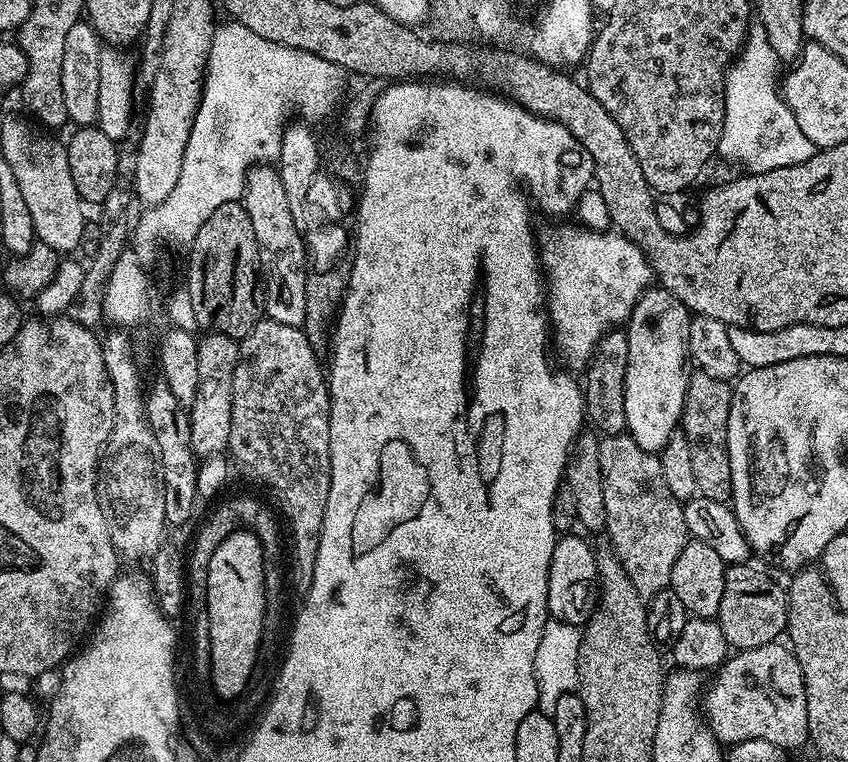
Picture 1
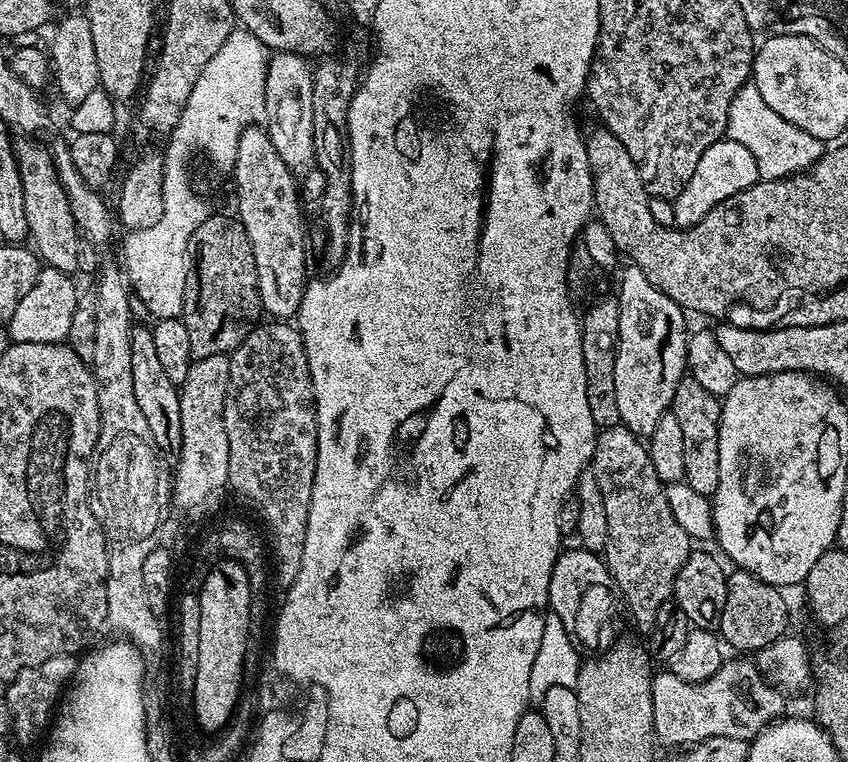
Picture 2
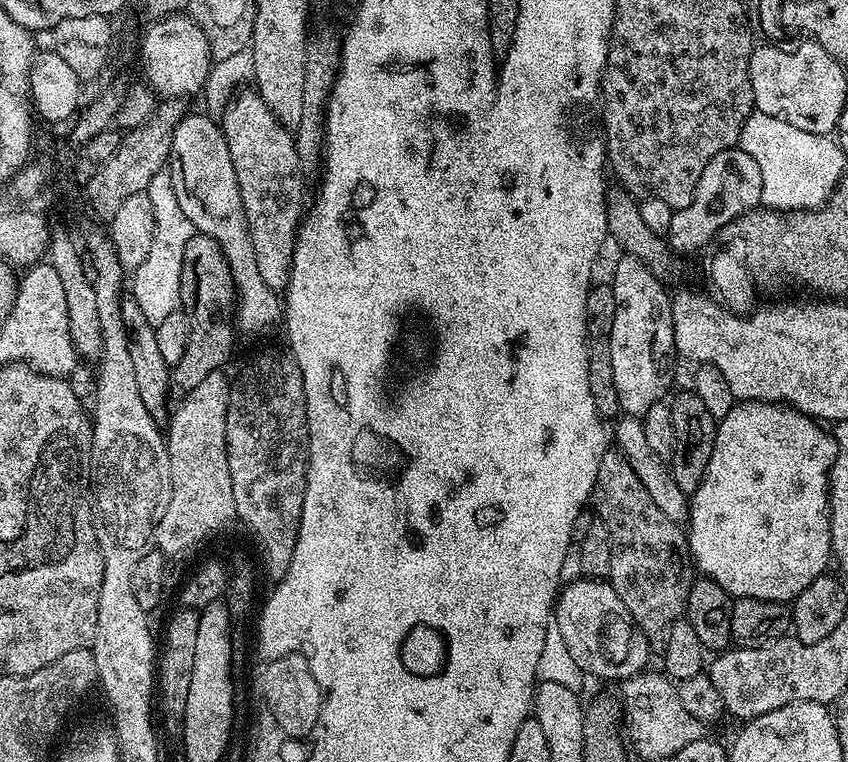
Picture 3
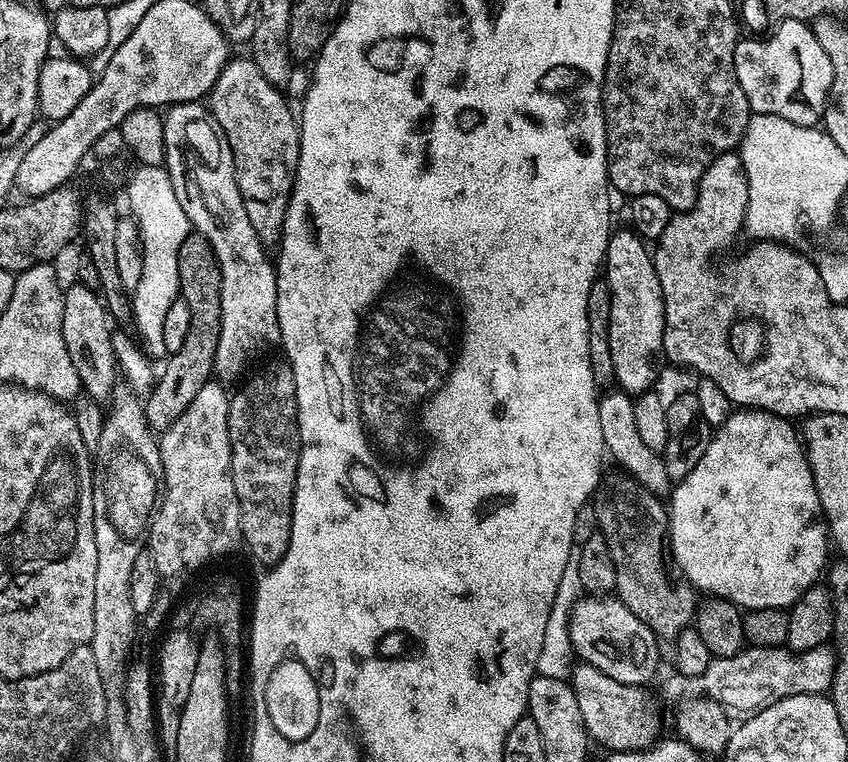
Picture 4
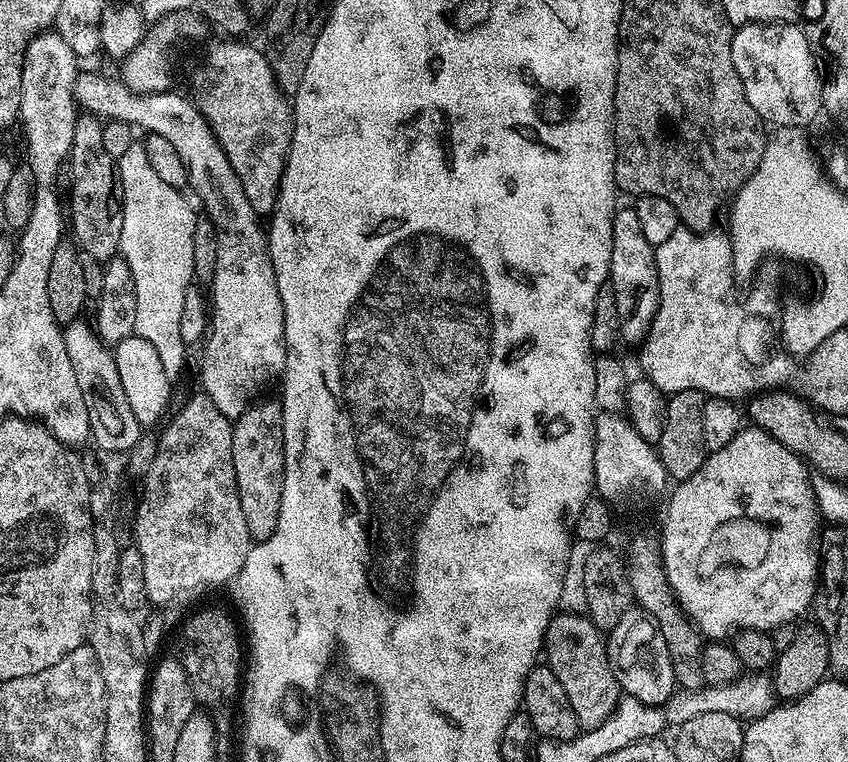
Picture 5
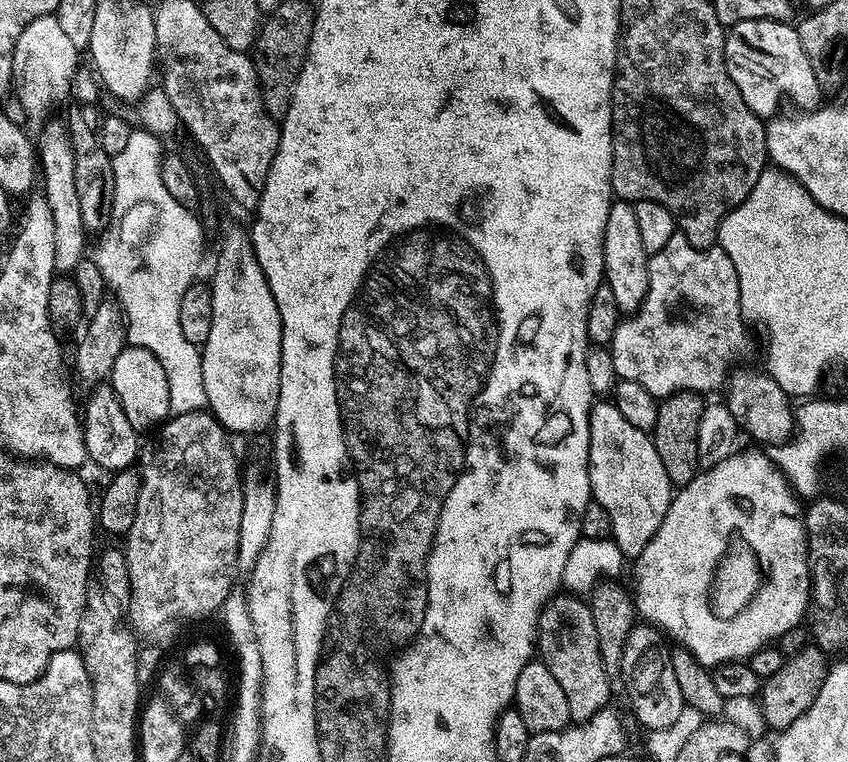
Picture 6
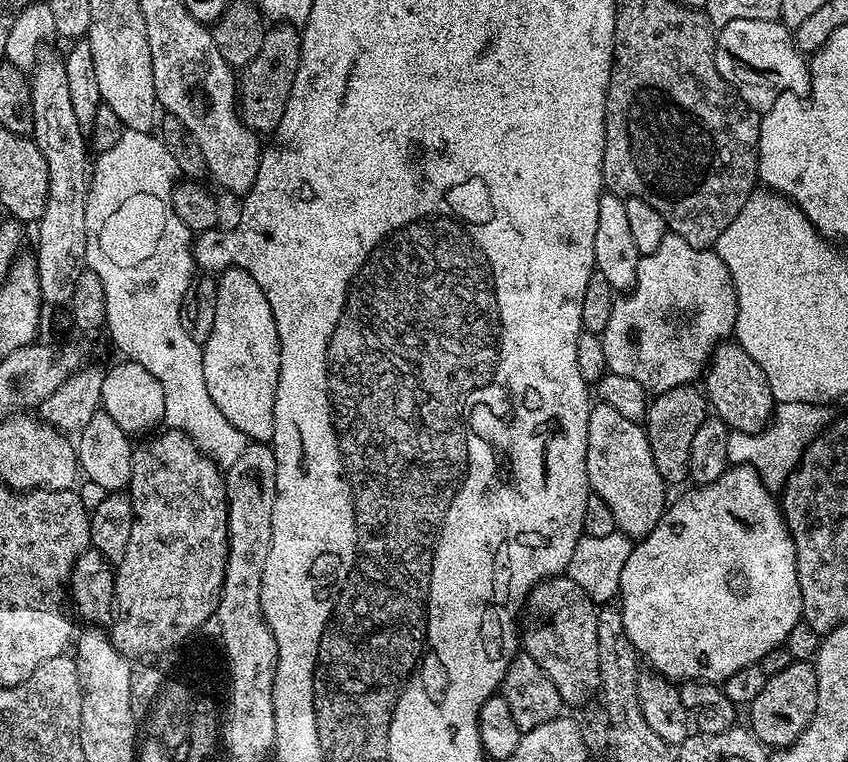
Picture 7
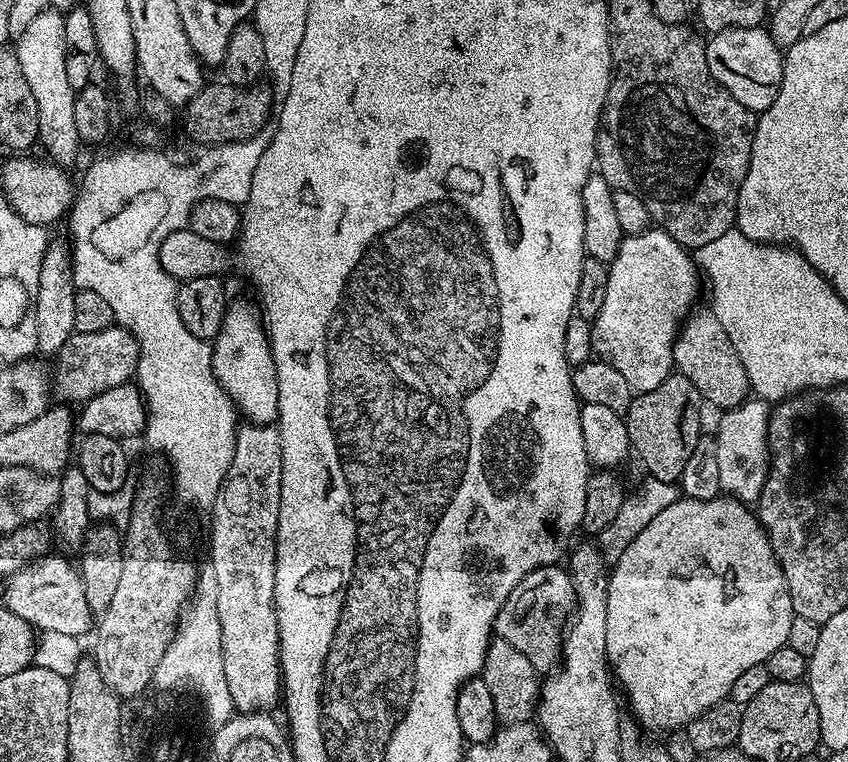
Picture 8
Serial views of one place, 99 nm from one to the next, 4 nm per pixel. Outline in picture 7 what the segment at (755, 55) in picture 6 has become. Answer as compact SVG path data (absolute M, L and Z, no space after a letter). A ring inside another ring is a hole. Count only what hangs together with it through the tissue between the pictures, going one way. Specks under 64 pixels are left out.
M738 18L734 22L726 22L724 28L716 33L716 65L718 74L726 78L730 88L733 88L751 108L758 113L765 113L774 106L774 102L785 94L801 98L809 95L812 87L812 73L805 53L796 46L793 33L785 28L779 20L751 20Z

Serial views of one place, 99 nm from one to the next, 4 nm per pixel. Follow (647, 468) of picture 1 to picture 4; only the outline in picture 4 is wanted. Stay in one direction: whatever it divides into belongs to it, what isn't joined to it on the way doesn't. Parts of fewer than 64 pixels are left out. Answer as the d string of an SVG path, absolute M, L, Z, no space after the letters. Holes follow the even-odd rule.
M631 478L616 480L612 485L601 487L595 493L594 505L599 524L599 535L606 538L612 551L614 566L616 567L616 591L618 599L630 609L642 622L648 624L648 629L656 635L656 640L663 649L665 661L672 662L676 658L673 647L682 634L693 623L698 607L698 593L683 575L678 571L670 551L668 538L668 508L659 495L646 490L638 481Z

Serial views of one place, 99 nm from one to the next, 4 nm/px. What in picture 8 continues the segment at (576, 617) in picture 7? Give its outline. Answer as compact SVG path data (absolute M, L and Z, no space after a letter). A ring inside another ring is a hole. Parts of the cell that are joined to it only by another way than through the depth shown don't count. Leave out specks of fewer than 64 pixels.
M558 564L536 567L530 574L526 574L514 586L510 598L503 603L495 616L493 633L521 651L538 674L548 674L559 667L563 649L563 628L575 613L578 603L571 573L565 567L560 567Z

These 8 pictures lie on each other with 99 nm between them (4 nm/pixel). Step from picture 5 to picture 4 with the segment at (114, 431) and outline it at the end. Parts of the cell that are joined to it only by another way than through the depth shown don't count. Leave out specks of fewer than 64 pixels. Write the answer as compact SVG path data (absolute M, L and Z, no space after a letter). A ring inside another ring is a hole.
M72 282L69 288L65 287L63 295L62 337L65 339L65 348L70 354L70 362L78 372L80 387L89 400L111 401L117 391L115 388L116 380L118 382L118 369L114 347L111 345L114 324L108 315L107 307L98 295L97 289L87 288L79 282Z

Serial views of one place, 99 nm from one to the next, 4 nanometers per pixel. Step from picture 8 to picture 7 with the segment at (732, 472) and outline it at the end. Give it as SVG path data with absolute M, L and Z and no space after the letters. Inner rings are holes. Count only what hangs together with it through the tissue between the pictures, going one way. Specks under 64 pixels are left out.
M776 404L771 420L761 432L729 431L726 442L729 465L744 464L747 468L753 468L770 490L783 489L784 481L799 464L801 454L808 449L808 443L831 424L832 414L829 411L831 409L823 404Z

